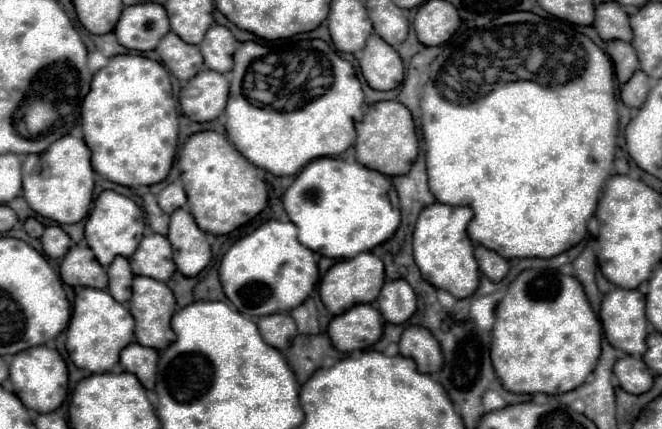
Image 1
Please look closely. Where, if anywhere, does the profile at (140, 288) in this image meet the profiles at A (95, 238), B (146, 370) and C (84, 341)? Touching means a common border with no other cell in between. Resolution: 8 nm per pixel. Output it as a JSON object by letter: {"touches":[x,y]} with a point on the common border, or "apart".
{"A":"apart","B":{"touches":[147,347]},"C":{"touches":[134,321]}}

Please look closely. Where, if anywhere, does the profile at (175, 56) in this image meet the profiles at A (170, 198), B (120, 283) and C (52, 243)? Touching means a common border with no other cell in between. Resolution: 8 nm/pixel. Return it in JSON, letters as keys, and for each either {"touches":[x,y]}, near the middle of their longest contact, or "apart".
{"A":"apart","B":"apart","C":"apart"}

